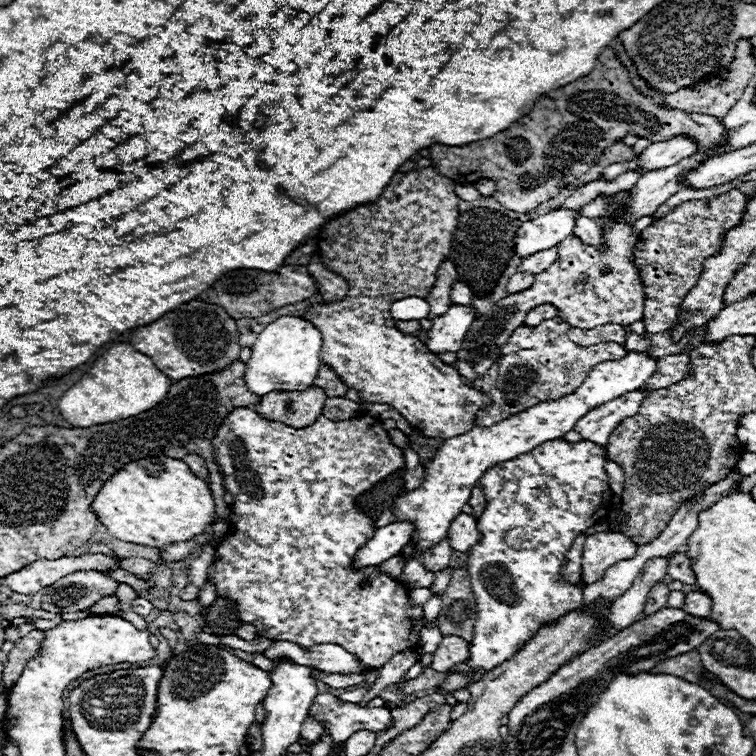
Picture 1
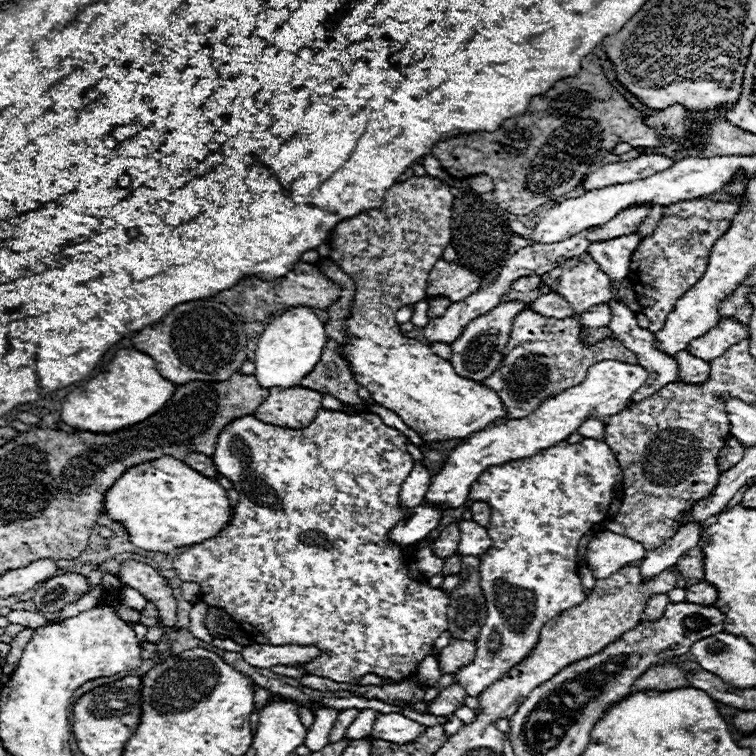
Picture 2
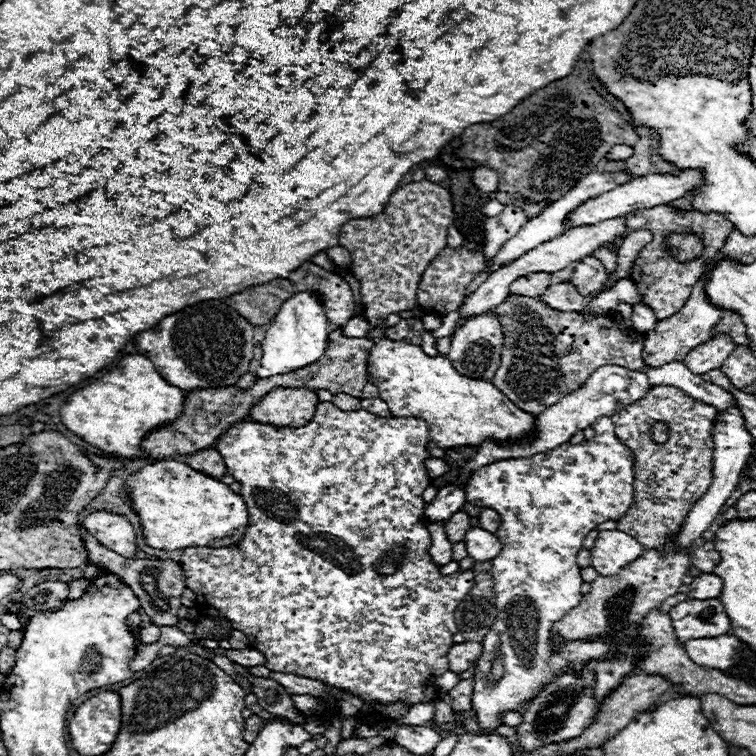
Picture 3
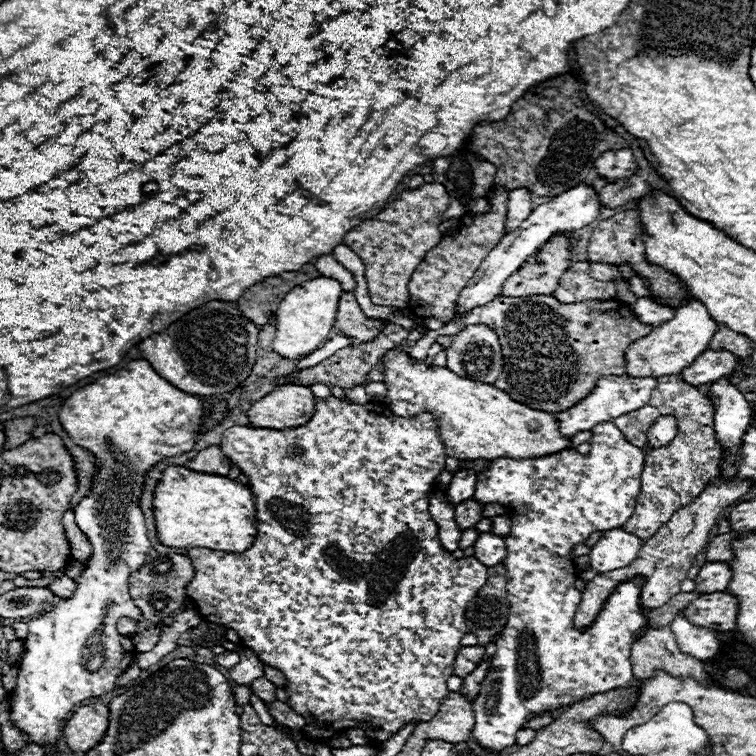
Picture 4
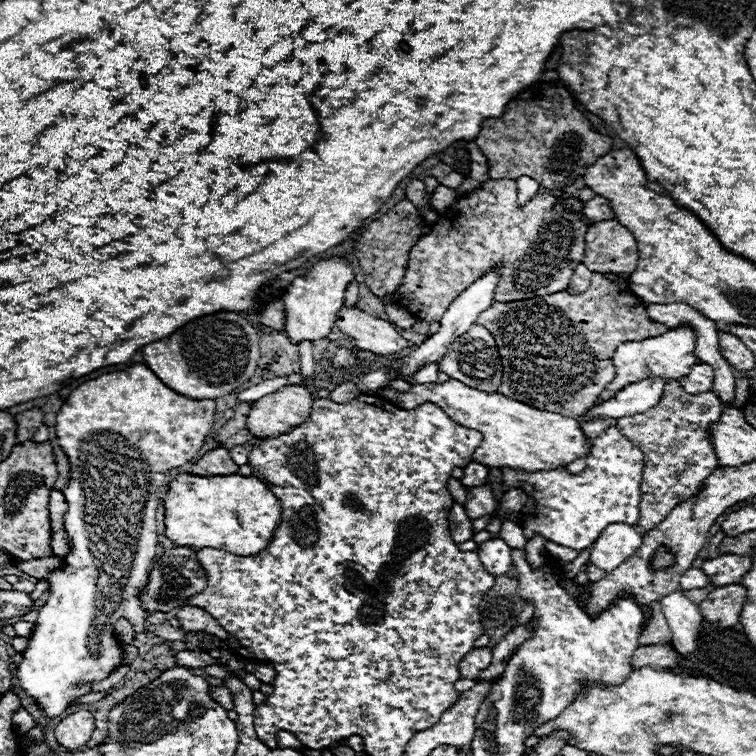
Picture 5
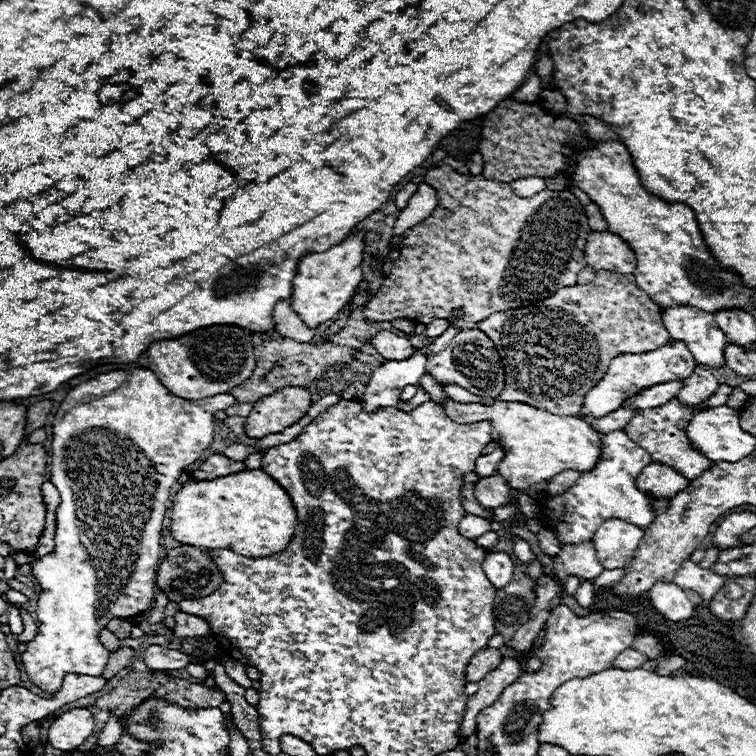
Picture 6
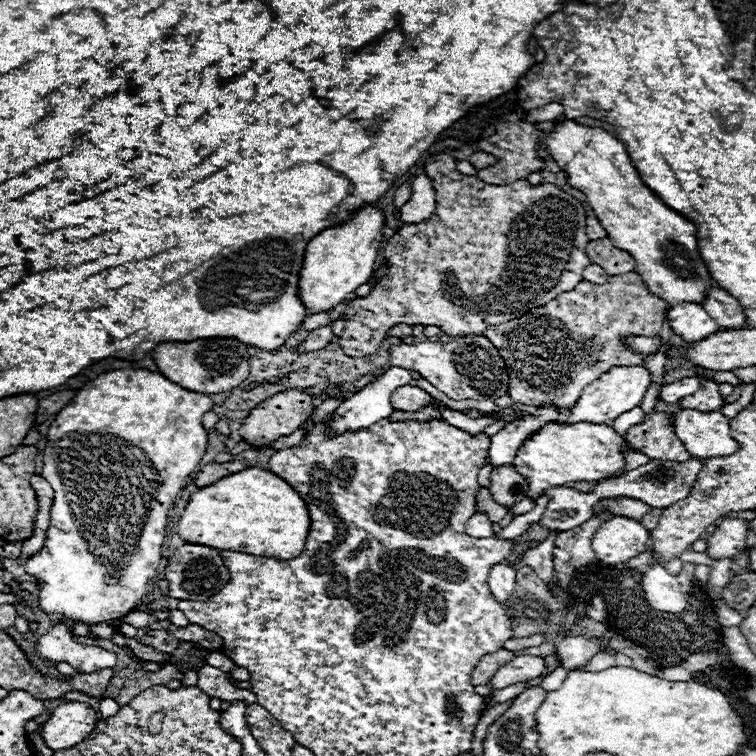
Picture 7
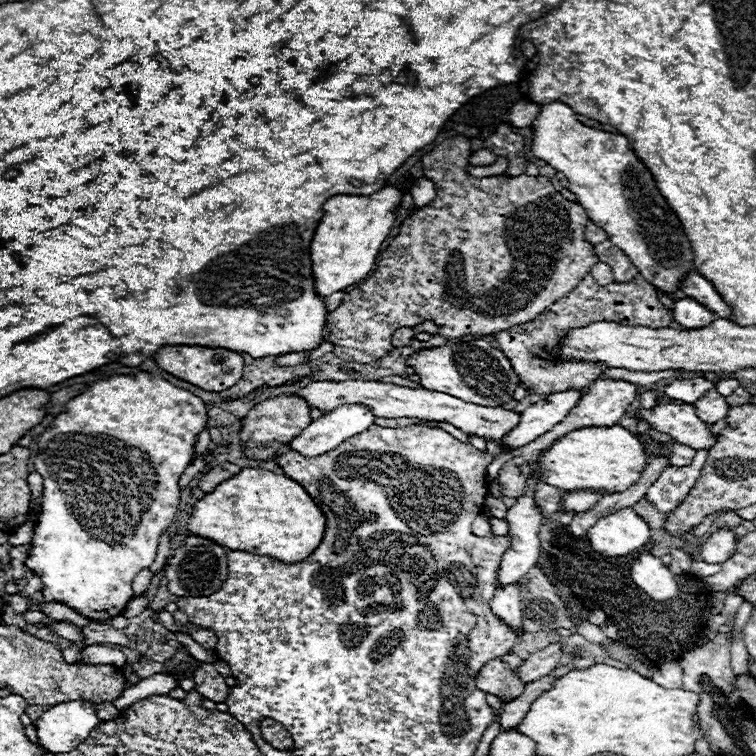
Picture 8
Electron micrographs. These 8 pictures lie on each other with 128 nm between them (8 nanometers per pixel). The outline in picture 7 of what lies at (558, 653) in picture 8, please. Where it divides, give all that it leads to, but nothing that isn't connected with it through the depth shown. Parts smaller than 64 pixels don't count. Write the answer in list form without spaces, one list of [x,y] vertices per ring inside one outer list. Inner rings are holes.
[[[516,656],[512,662],[504,664],[504,668],[500,668],[500,672],[496,672],[496,676],[492,678],[492,682],[488,684],[490,688],[506,688],[518,682],[528,682],[532,678],[538,678],[546,672],[546,664],[544,658],[540,656]]]

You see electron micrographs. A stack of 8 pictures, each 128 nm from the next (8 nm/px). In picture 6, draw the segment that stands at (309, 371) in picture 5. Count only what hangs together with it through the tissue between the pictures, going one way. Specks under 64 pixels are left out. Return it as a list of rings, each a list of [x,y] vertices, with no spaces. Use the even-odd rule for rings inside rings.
[[[278,302],[274,308],[274,320],[276,320],[276,330],[286,336],[292,338],[296,342],[312,342],[314,336],[318,334],[316,328],[308,328],[302,318],[288,306],[288,302]]]

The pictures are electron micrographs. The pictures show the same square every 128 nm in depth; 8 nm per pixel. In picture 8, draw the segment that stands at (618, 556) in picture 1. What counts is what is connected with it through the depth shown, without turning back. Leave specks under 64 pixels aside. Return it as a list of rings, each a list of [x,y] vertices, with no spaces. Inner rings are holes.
[[[632,508],[600,518],[588,530],[588,542],[602,556],[628,556],[650,542],[650,526]]]

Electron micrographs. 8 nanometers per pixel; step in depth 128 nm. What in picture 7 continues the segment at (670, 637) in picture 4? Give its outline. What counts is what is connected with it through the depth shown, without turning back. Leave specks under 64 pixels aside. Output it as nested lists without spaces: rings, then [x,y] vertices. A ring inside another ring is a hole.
[[[600,652],[600,654],[596,654],[594,658],[590,658],[584,666],[580,666],[580,670],[598,672],[598,670],[606,670],[608,666],[614,666],[614,658],[608,656],[608,654],[604,654],[604,652]]]

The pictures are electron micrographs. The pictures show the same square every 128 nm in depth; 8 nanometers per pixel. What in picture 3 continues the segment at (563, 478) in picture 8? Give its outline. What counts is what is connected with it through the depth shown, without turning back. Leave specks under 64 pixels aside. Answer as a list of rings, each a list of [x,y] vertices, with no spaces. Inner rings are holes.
[[[376,328],[368,334],[368,338],[374,340],[374,348],[368,356],[368,374],[392,416],[420,416],[428,420],[432,442],[444,450],[480,446],[490,438],[498,442],[520,442],[534,436],[536,416],[516,408],[516,404],[490,382],[460,376],[446,356],[430,358],[420,346],[380,338],[384,330],[386,328]]]

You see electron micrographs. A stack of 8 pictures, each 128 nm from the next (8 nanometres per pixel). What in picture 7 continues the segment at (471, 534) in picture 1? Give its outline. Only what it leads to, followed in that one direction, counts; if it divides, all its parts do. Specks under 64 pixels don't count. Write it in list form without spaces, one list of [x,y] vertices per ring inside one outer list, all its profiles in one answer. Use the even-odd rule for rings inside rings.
[[[508,562],[496,564],[488,576],[488,586],[492,596],[496,596],[496,602],[506,604],[508,596],[512,596],[512,588],[516,586],[516,570]]]

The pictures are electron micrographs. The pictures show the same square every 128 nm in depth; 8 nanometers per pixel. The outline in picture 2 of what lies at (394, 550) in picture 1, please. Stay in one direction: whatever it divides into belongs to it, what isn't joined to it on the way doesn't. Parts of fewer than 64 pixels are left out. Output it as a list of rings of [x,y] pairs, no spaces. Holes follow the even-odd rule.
[[[420,504],[412,508],[410,514],[404,520],[400,520],[400,524],[396,524],[396,528],[392,528],[390,538],[402,546],[414,544],[428,536],[440,524],[442,516],[442,508],[436,508],[434,504]]]

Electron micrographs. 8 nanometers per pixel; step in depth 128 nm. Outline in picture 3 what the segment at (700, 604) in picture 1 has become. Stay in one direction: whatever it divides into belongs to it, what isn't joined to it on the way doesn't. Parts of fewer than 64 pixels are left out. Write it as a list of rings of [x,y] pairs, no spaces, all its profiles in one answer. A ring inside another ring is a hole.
[[[700,574],[694,578],[694,582],[688,586],[688,596],[698,598],[698,600],[708,600],[708,598],[718,598],[722,592],[722,578],[716,574]]]

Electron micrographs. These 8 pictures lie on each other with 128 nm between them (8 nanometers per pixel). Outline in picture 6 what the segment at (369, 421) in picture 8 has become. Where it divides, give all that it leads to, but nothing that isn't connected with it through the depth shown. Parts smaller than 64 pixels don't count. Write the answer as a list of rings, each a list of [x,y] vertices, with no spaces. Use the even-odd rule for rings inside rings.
[[[420,352],[408,360],[390,360],[376,368],[370,374],[364,394],[360,396],[364,412],[378,412],[382,408],[396,406],[402,390],[408,384],[416,384],[426,374],[424,364],[426,356]]]

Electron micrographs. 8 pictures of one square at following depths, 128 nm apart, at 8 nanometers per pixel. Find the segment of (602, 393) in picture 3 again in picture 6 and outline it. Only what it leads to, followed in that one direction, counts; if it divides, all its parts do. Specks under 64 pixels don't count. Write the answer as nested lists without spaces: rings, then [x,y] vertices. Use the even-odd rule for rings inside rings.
[[[662,382],[662,384],[656,384],[652,388],[642,390],[638,396],[628,400],[624,406],[626,408],[642,408],[642,410],[656,408],[656,406],[666,404],[668,400],[676,398],[680,390],[682,390],[682,384],[678,384],[678,382]]]

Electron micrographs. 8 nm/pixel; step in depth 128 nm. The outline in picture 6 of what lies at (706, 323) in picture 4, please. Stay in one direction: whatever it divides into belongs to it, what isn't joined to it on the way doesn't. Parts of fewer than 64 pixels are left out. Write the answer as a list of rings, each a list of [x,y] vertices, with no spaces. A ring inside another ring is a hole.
[[[670,340],[668,344],[660,346],[654,352],[616,356],[616,360],[612,360],[604,380],[600,380],[600,384],[592,386],[588,390],[588,394],[584,396],[584,408],[582,408],[580,416],[604,418],[604,416],[616,412],[618,408],[622,408],[628,398],[636,396],[644,388],[652,388],[654,384],[668,382],[668,380],[684,380],[684,378],[688,378],[694,372],[696,364],[698,362],[692,358],[692,354],[686,348],[686,344],[678,342],[678,340]]]

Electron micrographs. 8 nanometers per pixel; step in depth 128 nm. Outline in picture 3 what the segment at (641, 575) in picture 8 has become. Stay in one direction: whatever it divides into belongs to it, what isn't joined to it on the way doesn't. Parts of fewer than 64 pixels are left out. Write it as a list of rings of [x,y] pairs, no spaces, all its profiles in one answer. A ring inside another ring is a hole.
[[[718,636],[712,640],[688,640],[684,644],[686,654],[704,668],[728,670],[734,666],[734,650],[740,646],[736,636]]]

